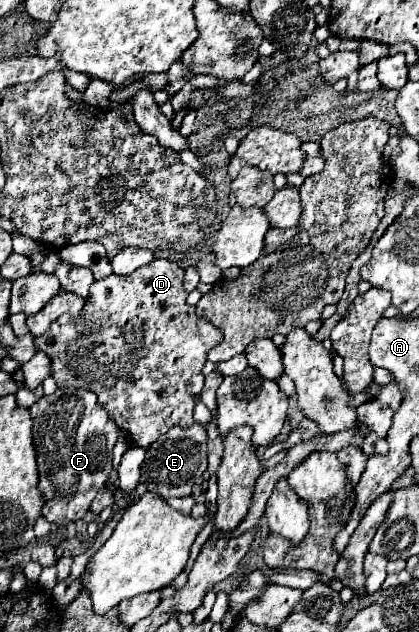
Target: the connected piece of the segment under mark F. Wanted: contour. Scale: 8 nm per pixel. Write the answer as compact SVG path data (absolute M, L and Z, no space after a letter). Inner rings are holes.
M56 389L52 395L42 397L38 403L30 407L30 415L34 421L32 427L32 439L34 439L34 451L38 461L38 473L40 483L38 491L44 495L44 507L42 517L50 521L52 525L62 525L64 521L80 521L88 509L96 493L104 487L110 471L112 471L112 447L118 439L118 425L106 415L106 409L98 405L96 393L84 391L84 389Z

